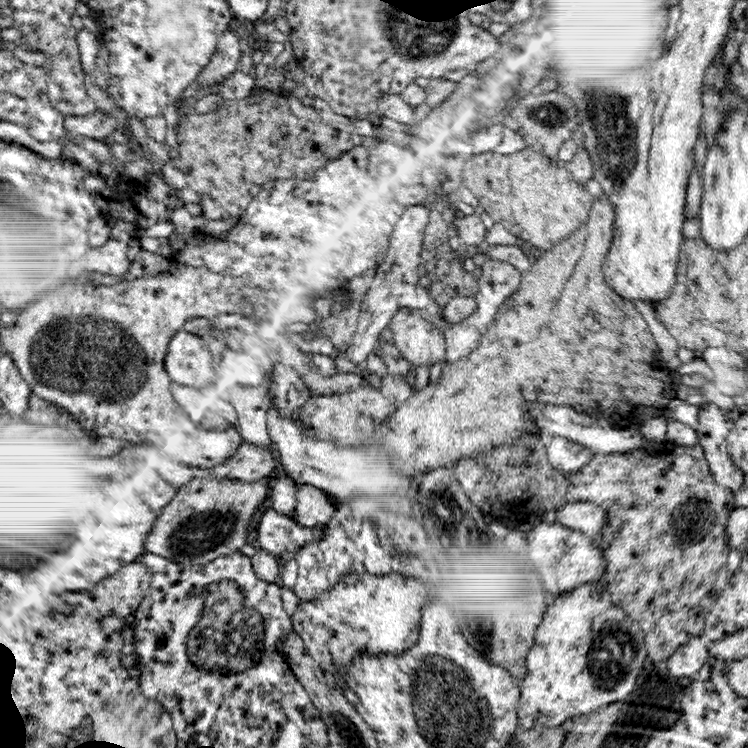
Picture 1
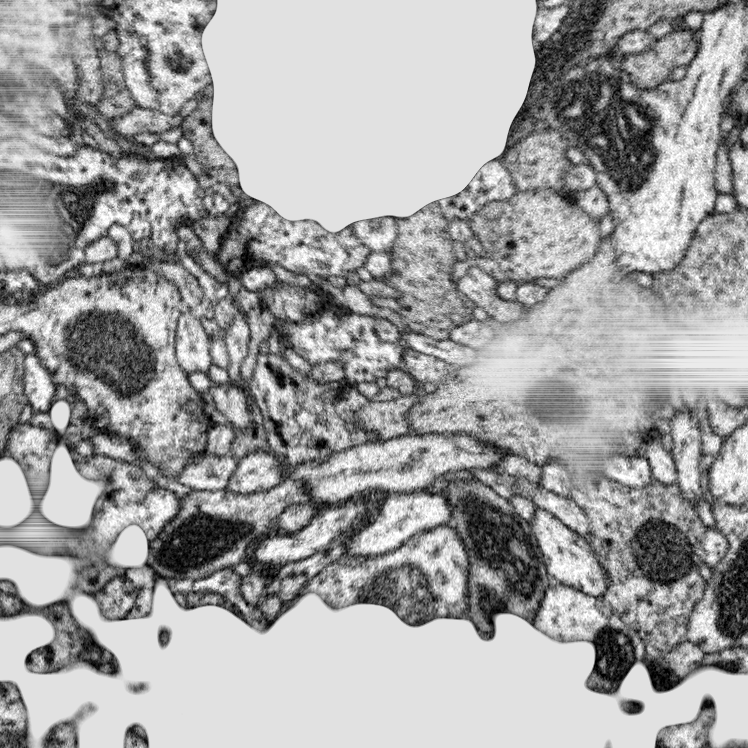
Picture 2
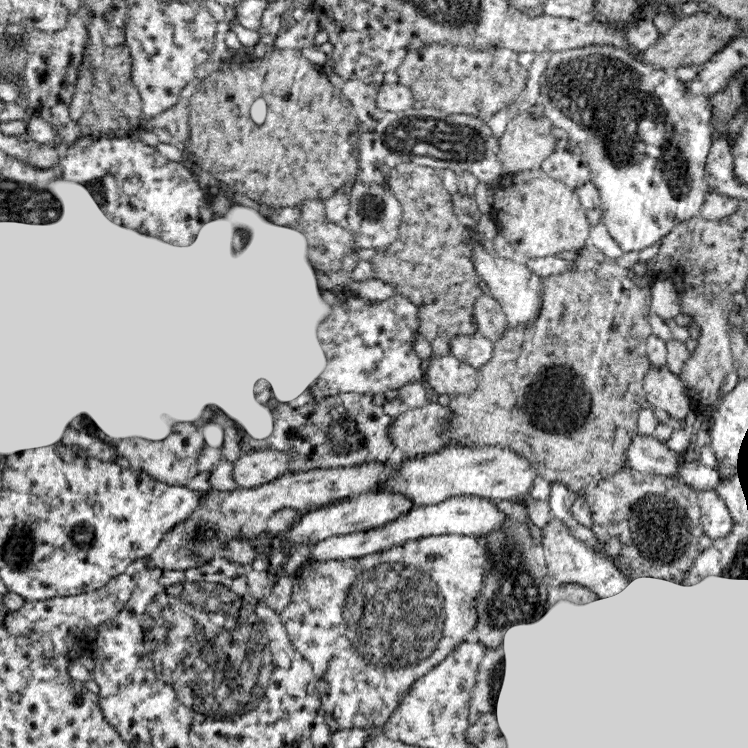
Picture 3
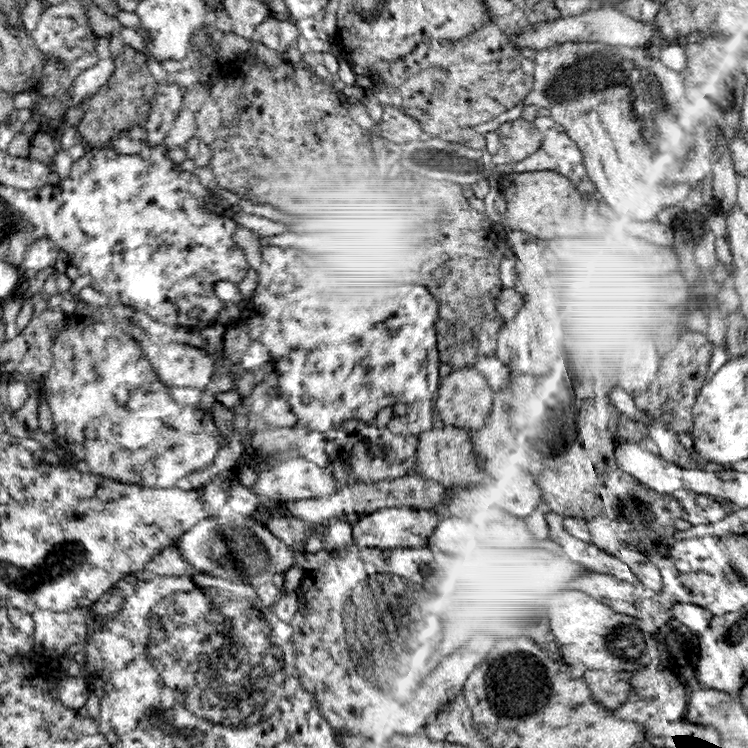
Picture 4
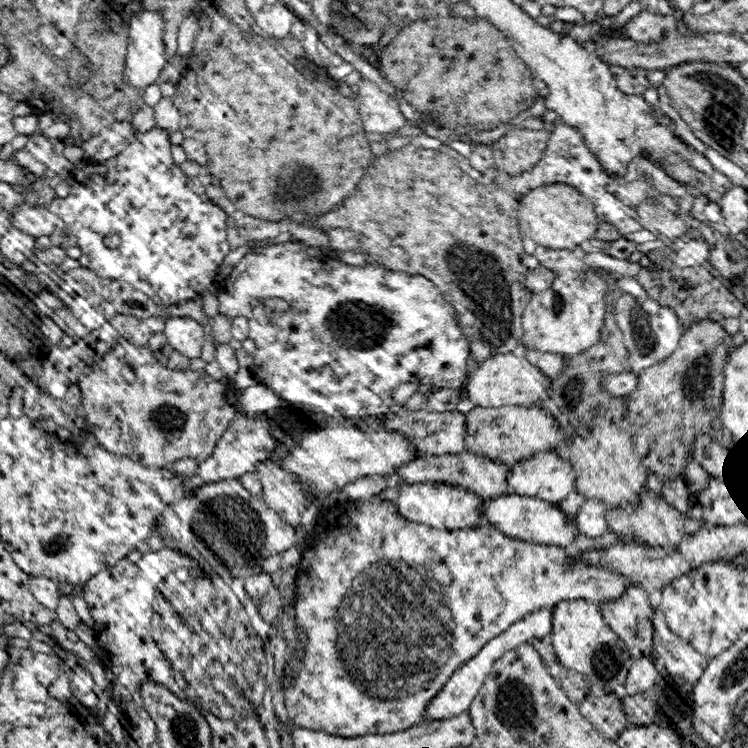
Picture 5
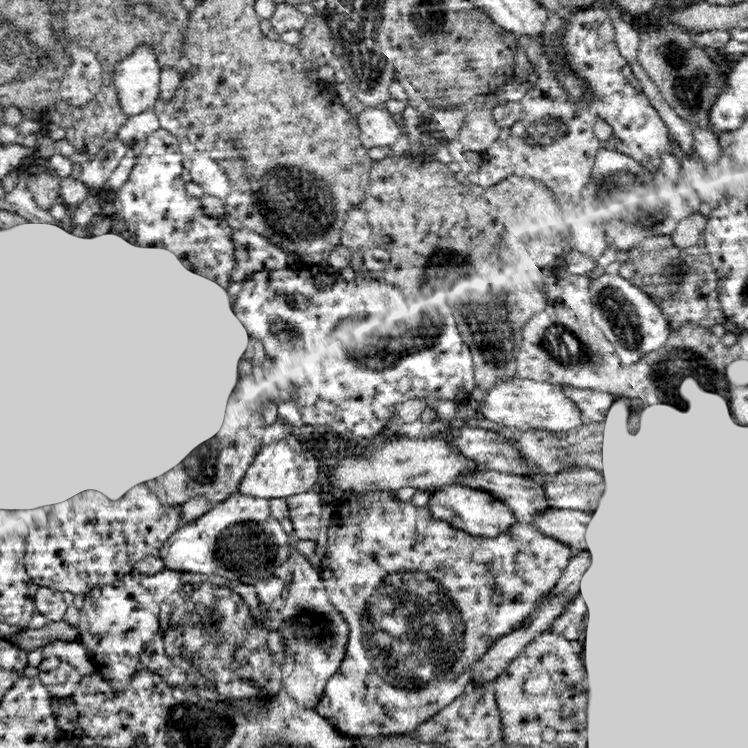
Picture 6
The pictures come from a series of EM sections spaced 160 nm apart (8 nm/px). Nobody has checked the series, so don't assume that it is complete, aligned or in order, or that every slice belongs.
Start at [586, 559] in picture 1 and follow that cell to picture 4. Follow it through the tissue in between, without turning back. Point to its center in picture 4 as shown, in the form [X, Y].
[625, 597]

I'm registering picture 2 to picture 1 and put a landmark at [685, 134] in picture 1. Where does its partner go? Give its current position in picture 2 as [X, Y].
[705, 151]

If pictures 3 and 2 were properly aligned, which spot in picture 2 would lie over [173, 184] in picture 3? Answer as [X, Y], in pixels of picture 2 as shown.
[179, 177]

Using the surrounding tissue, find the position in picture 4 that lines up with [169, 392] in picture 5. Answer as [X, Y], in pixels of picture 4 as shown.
[162, 417]

